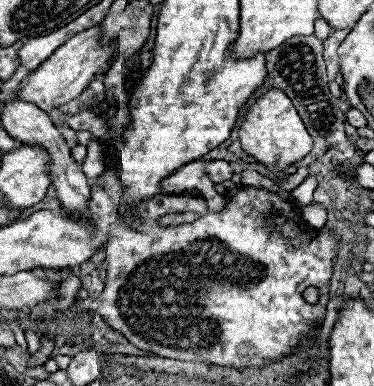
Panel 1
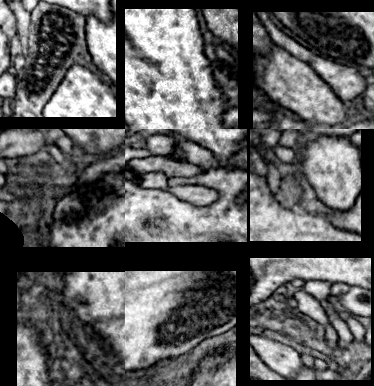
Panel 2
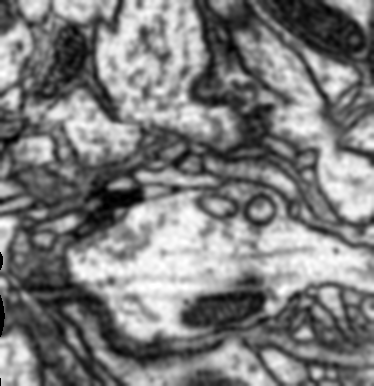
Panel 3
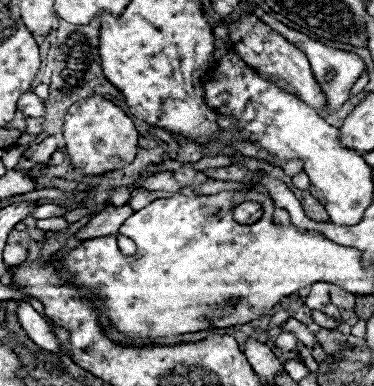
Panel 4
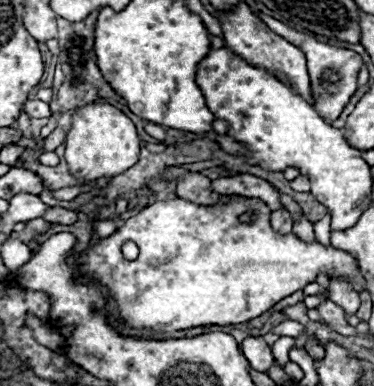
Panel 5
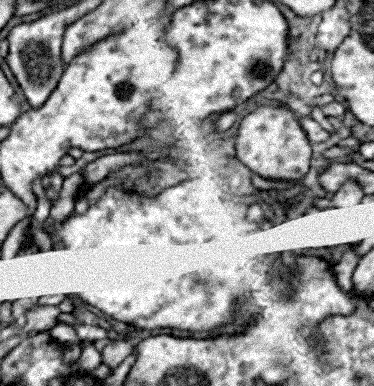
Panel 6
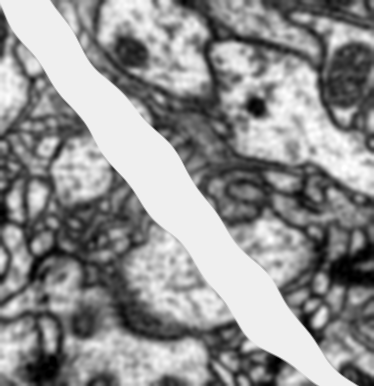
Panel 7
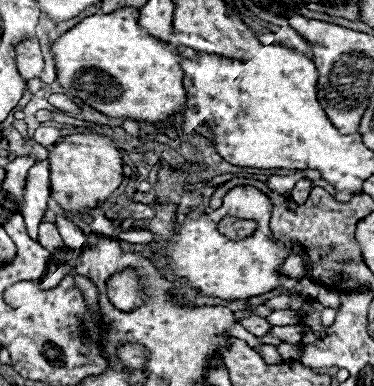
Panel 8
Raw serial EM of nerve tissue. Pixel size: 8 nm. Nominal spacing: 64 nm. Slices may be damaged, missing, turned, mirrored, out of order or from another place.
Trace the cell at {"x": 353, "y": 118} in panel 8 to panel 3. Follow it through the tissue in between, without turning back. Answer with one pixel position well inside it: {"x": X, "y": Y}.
{"x": 335, "y": 78}

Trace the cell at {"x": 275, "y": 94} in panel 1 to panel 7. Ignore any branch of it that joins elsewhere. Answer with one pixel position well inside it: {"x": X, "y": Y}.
{"x": 85, "y": 169}

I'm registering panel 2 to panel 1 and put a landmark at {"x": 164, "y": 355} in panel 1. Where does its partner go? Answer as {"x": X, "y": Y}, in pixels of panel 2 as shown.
{"x": 198, "y": 344}

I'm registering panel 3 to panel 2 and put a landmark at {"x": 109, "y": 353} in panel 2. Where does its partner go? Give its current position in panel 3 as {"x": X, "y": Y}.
{"x": 98, "y": 328}

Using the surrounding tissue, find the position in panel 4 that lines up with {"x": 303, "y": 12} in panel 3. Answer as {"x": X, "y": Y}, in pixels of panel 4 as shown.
{"x": 305, "y": 7}

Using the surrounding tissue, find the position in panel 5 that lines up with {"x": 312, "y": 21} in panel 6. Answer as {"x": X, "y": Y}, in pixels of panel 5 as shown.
{"x": 63, "y": 21}

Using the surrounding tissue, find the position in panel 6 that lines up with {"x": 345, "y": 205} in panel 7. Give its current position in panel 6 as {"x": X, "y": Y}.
{"x": 49, "y": 189}

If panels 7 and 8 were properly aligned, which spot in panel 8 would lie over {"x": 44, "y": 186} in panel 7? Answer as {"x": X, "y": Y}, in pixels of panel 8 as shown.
{"x": 42, "y": 177}

